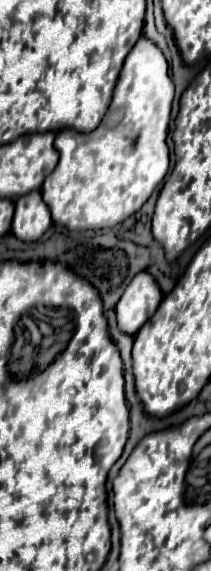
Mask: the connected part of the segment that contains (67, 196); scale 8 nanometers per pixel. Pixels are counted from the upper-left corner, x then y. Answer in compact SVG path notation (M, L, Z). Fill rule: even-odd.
M145 36L139 38L135 48L129 52L123 64L119 82L115 86L113 102L97 130L91 134L81 134L75 130L61 130L55 138L55 148L59 152L57 168L45 178L43 200L47 202L53 222L69 230L97 230L113 228L133 216L151 196L155 186L165 178L169 170L169 148L167 148L167 128L173 102L173 80L169 78L169 64L163 52L149 42Z

